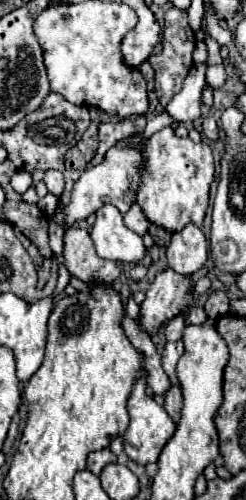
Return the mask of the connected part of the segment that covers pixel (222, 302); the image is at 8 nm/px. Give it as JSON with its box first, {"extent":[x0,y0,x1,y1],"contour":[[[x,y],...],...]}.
{"extent":[204,290,230,320],"contour":[[[214,290],[208,294],[208,300],[204,304],[204,310],[206,314],[212,318],[212,320],[218,320],[222,316],[226,316],[230,312],[230,298],[224,290]]]}

